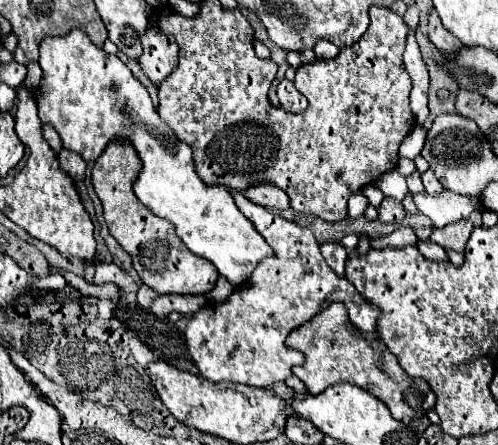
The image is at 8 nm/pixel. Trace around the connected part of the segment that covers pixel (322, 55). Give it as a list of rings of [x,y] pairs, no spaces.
[[[319,41],[319,45],[315,45],[313,51],[315,51],[317,59],[335,59],[339,53],[339,49],[333,47],[329,41]]]

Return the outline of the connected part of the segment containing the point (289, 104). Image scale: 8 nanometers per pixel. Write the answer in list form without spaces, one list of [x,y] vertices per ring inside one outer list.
[[[283,79],[277,87],[277,95],[281,101],[281,107],[289,113],[303,113],[307,109],[307,99],[303,97],[303,93],[297,91],[297,87],[293,85],[293,81]]]

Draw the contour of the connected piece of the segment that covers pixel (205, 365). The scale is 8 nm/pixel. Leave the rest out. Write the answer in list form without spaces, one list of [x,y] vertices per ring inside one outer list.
[[[231,191],[239,211],[255,225],[255,229],[273,247],[275,257],[265,259],[251,275],[251,285],[239,285],[223,303],[209,303],[191,315],[185,329],[189,357],[201,377],[209,381],[231,381],[255,387],[269,387],[289,379],[293,365],[304,363],[304,355],[285,345],[289,331],[313,315],[323,311],[329,301],[345,303],[351,323],[363,333],[377,333],[377,315],[381,309],[369,305],[365,297],[351,287],[347,279],[339,279],[325,263],[319,243],[309,227],[287,221],[263,205],[249,201],[241,191]]]

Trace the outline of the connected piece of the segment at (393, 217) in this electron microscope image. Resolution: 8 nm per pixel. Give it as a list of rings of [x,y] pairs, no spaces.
[[[385,197],[383,203],[381,203],[381,207],[379,207],[377,219],[379,219],[381,223],[401,223],[401,219],[403,219],[405,215],[407,215],[407,213],[405,213],[405,209],[403,209],[403,205],[401,205],[399,201],[395,201],[395,199],[391,199],[391,197]]]

